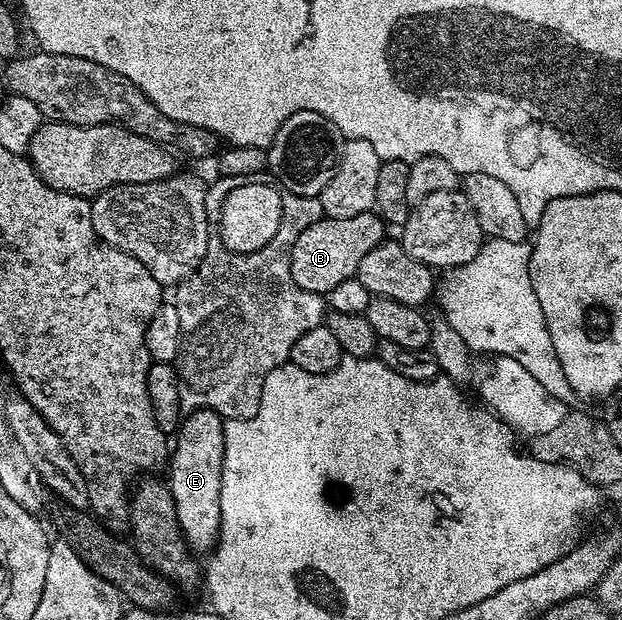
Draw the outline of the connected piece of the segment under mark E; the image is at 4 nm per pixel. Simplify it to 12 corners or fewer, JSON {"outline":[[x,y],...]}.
{"outline":[[224,418],[180,420],[169,453],[177,523],[196,554],[221,527]]}

